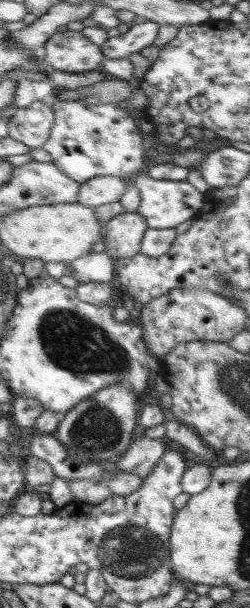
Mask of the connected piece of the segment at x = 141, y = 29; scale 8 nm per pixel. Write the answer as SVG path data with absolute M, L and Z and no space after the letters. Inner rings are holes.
M146 21L133 25L128 32L109 37L100 48L105 58L128 58L132 53L139 53L143 48L152 46L158 36L158 24Z

